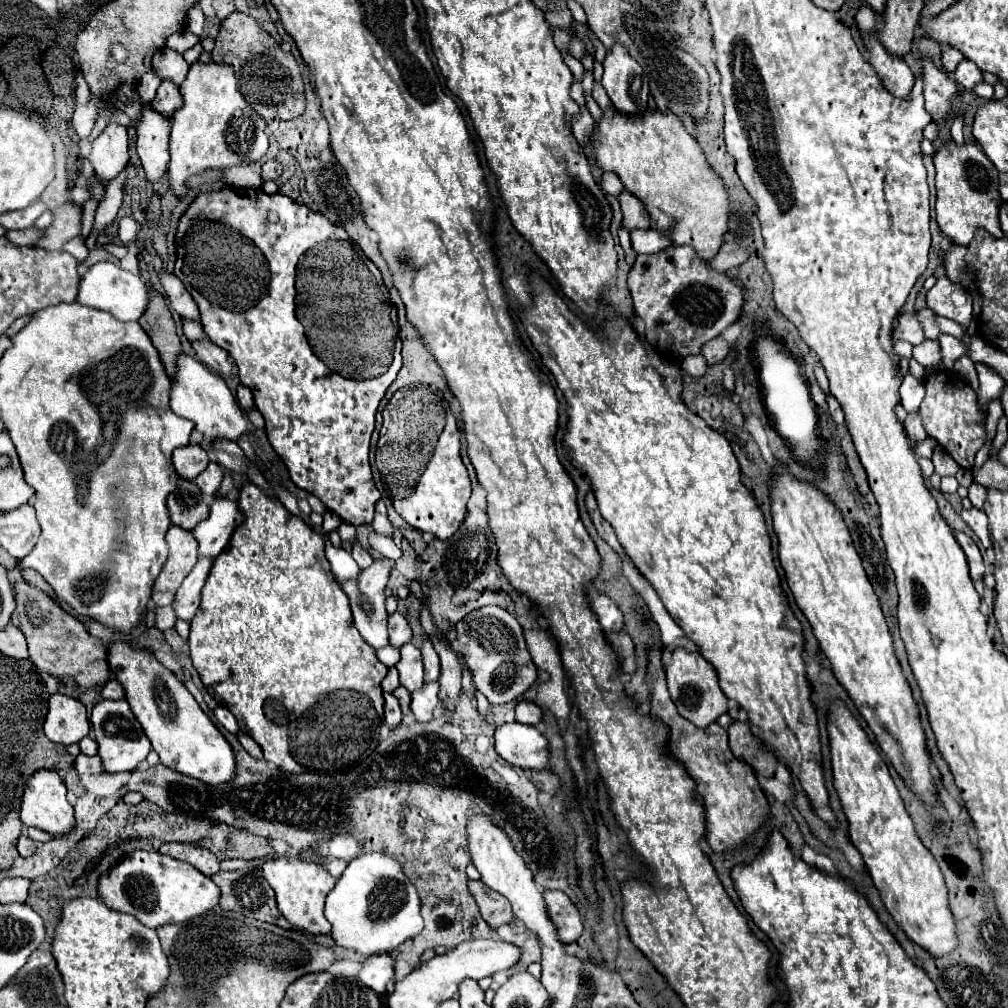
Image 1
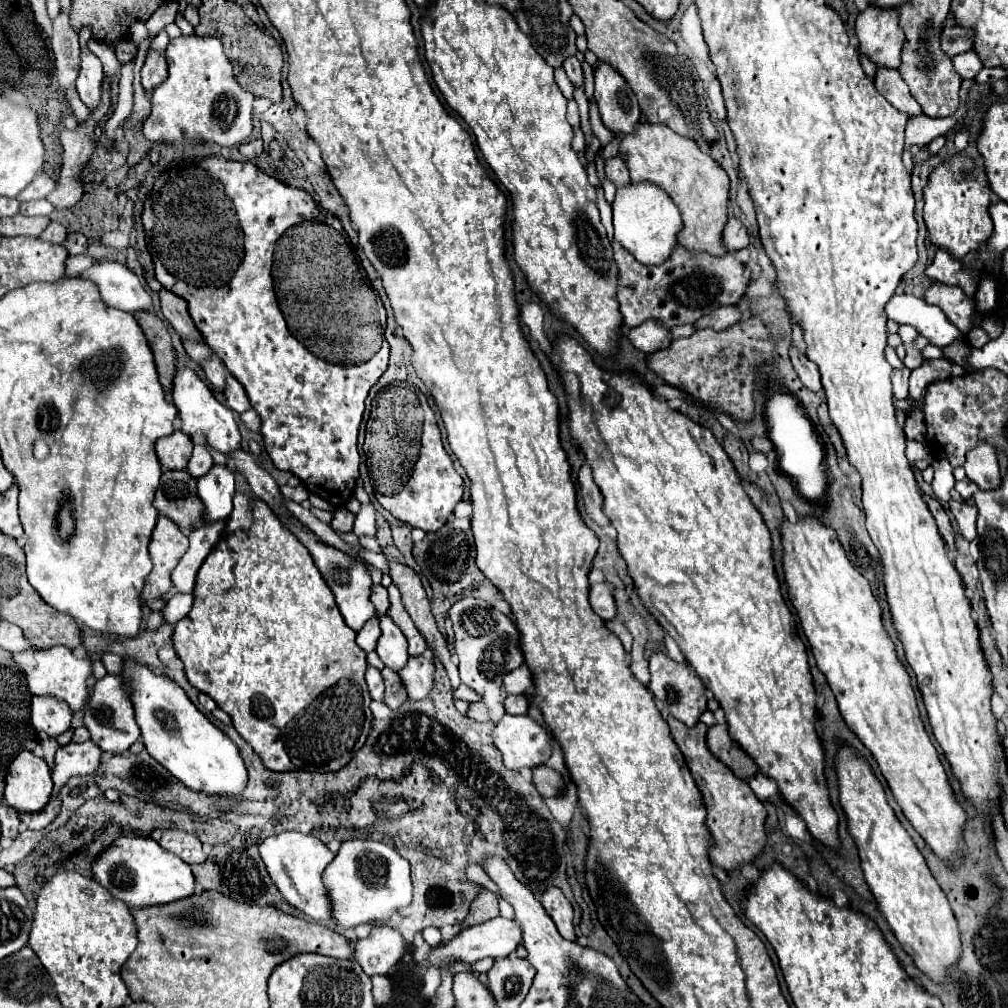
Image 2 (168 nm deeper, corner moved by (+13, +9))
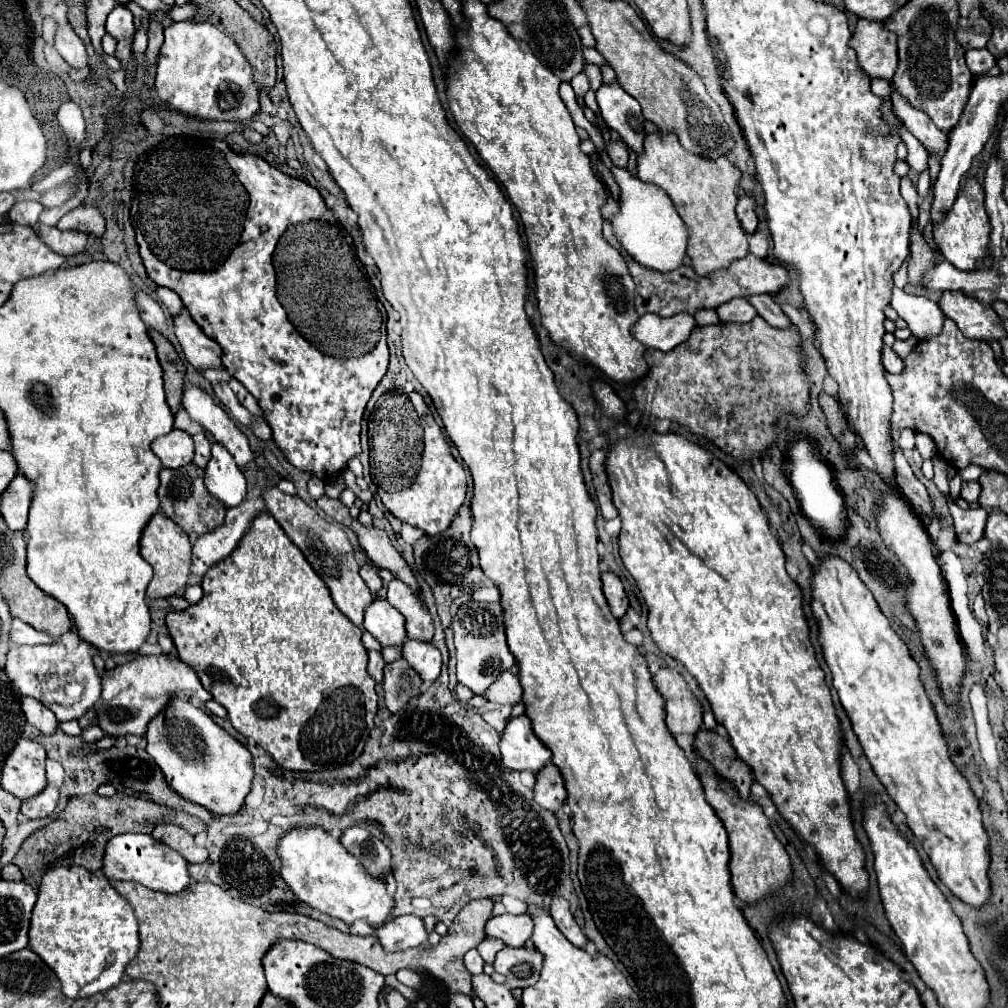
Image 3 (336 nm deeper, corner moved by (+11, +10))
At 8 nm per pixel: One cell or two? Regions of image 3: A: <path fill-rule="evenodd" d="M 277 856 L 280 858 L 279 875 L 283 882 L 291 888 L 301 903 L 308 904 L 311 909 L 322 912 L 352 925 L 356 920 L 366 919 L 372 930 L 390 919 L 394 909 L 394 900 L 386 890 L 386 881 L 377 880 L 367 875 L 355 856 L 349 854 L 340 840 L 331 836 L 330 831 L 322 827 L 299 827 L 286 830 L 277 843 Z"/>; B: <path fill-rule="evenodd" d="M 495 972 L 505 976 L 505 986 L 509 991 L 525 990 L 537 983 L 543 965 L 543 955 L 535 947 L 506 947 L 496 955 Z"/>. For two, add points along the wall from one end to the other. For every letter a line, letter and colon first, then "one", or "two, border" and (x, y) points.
A: one
B: one

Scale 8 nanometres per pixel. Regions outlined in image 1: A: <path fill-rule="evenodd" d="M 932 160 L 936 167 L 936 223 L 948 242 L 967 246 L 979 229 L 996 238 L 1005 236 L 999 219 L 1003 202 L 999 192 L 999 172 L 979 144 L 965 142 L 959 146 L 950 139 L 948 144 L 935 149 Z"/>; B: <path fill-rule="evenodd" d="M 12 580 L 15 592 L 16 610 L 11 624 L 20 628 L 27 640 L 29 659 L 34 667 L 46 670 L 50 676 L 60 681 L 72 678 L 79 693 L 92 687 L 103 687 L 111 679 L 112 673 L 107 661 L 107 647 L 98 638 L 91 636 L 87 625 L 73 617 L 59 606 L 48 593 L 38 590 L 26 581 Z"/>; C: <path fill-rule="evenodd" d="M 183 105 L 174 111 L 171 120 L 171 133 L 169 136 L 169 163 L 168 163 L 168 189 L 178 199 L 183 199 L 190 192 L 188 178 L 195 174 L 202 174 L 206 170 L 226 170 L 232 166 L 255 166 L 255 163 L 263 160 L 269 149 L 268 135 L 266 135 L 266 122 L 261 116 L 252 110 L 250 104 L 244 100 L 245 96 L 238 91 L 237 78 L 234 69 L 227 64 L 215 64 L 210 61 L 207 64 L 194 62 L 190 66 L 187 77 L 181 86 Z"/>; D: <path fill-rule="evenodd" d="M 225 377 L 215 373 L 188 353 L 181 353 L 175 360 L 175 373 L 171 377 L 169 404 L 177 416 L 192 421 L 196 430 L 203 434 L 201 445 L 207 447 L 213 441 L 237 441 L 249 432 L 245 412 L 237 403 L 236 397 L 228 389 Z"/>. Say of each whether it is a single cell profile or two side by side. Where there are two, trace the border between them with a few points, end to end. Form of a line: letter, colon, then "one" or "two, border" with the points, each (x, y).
A: one
B: one
C: one
D: one

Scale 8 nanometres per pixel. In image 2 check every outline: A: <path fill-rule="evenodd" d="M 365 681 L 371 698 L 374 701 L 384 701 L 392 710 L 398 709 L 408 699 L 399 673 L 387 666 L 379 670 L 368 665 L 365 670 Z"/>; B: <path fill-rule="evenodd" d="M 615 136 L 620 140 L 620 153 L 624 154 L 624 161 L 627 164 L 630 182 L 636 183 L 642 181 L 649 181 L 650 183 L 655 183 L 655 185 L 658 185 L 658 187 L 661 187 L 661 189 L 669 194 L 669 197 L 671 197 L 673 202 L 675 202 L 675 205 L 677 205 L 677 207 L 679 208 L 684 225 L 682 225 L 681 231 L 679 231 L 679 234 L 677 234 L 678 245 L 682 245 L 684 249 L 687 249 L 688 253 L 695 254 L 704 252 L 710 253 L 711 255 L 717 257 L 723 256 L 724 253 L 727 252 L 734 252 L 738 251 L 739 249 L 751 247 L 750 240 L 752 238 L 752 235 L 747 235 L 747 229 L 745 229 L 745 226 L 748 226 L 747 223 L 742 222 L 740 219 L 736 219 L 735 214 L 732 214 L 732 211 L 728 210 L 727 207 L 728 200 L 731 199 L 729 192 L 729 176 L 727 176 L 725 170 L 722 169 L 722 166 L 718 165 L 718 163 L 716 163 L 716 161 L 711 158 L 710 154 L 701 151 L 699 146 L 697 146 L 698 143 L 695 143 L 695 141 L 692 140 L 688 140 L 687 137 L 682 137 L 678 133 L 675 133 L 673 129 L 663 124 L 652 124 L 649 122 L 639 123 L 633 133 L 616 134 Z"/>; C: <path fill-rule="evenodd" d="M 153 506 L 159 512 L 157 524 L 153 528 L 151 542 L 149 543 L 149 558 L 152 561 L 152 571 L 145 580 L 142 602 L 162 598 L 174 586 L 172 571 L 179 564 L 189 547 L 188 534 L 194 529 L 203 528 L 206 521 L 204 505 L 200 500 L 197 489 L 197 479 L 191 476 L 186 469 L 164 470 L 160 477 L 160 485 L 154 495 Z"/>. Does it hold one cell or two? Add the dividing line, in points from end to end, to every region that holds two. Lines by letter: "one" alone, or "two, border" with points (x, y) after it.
A: two, border (381, 670), (383, 685), (384, 700)
B: two, border (732, 214), (726, 220), (721, 236), (722, 243), (728, 251)
C: two, border (160, 515), (162, 514), (174, 522), (186, 535)

